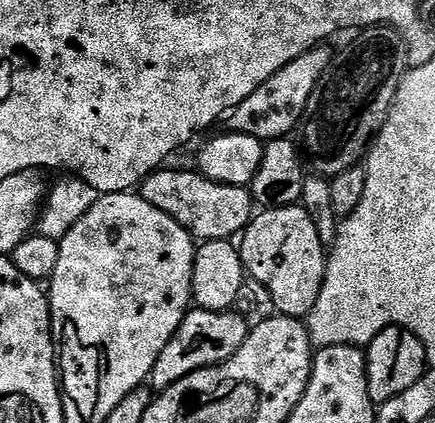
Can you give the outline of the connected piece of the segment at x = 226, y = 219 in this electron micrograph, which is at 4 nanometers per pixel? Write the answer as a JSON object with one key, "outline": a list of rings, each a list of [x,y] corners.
{"outline":[[[153,171],[142,184],[142,194],[154,209],[162,209],[166,217],[174,217],[197,240],[227,239],[239,236],[252,221],[254,204],[249,188],[222,185],[192,171]]]}

